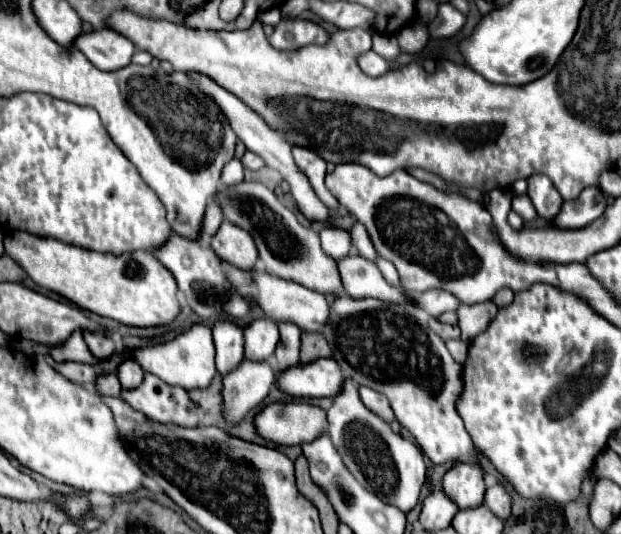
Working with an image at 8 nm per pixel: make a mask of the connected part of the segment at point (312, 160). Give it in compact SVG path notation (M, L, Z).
M293 148L293 158L295 158L295 164L303 170L303 174L307 174L307 178L309 178L315 194L319 194L321 202L325 206L331 206L331 210L337 210L339 202L331 196L331 192L323 184L325 160L317 152L313 152L309 148Z

